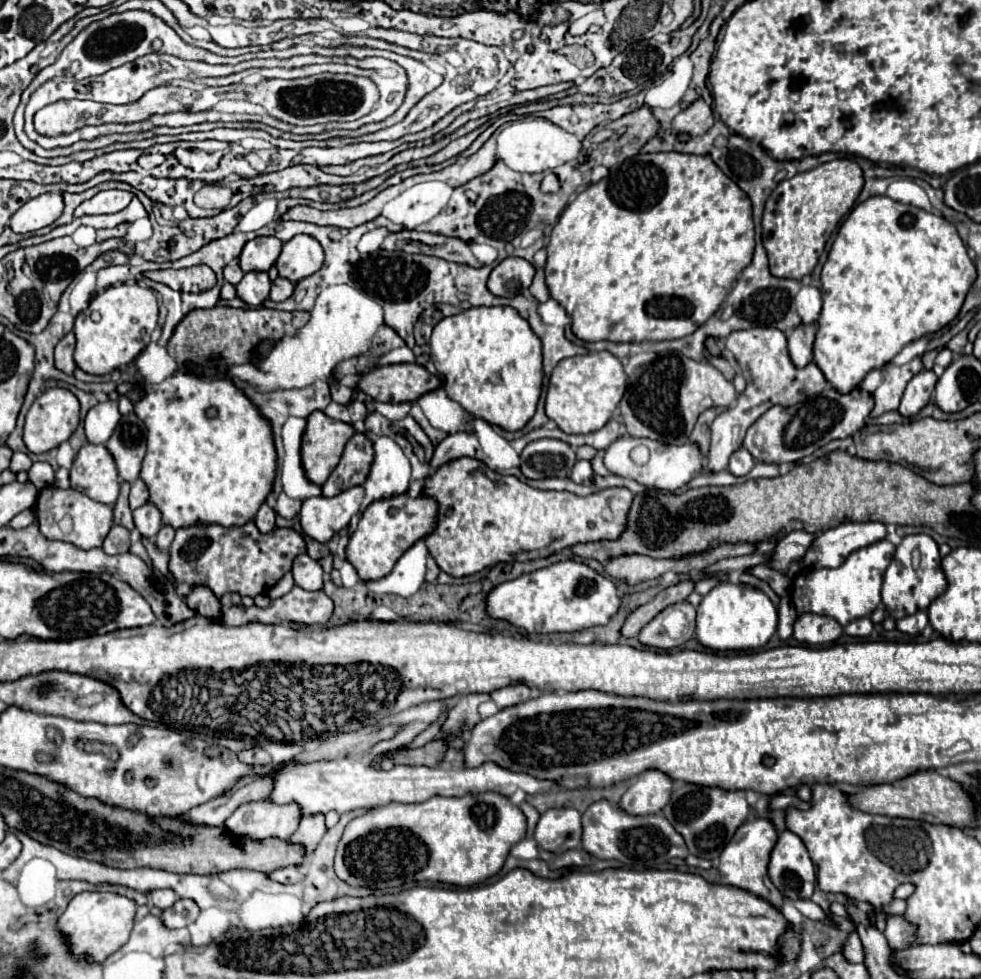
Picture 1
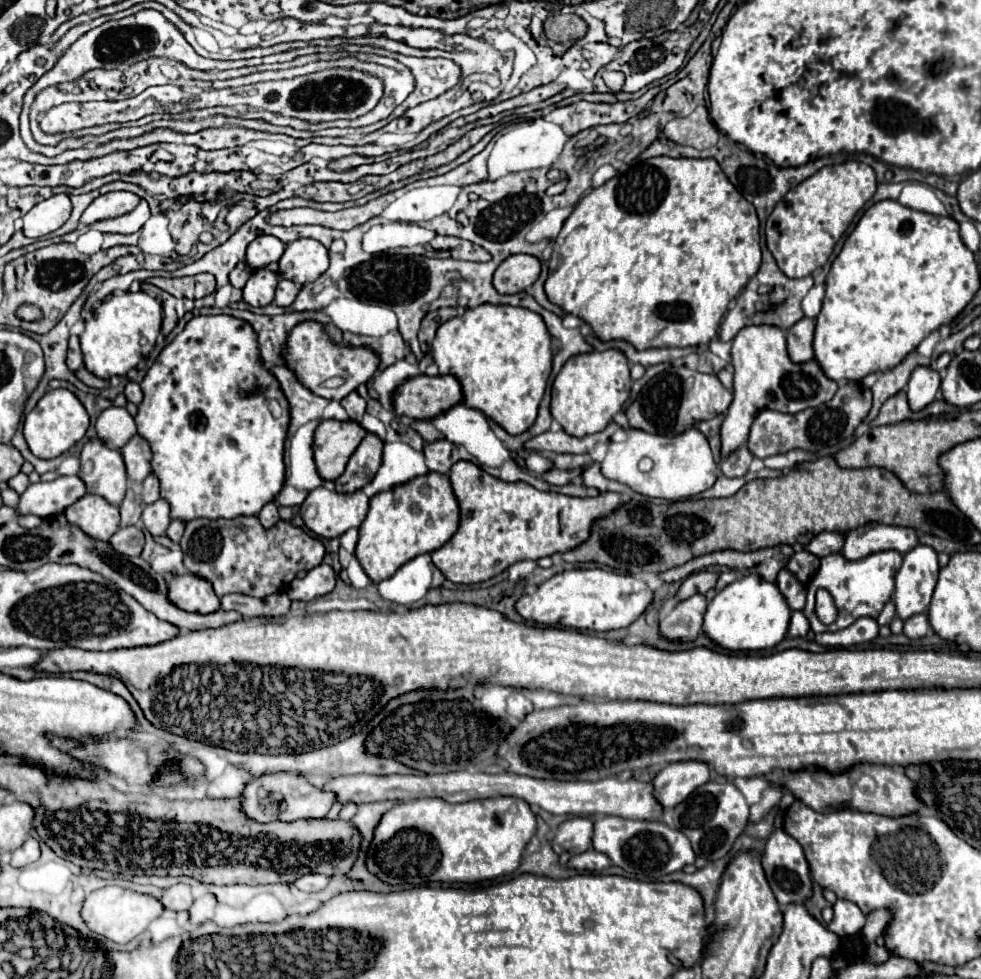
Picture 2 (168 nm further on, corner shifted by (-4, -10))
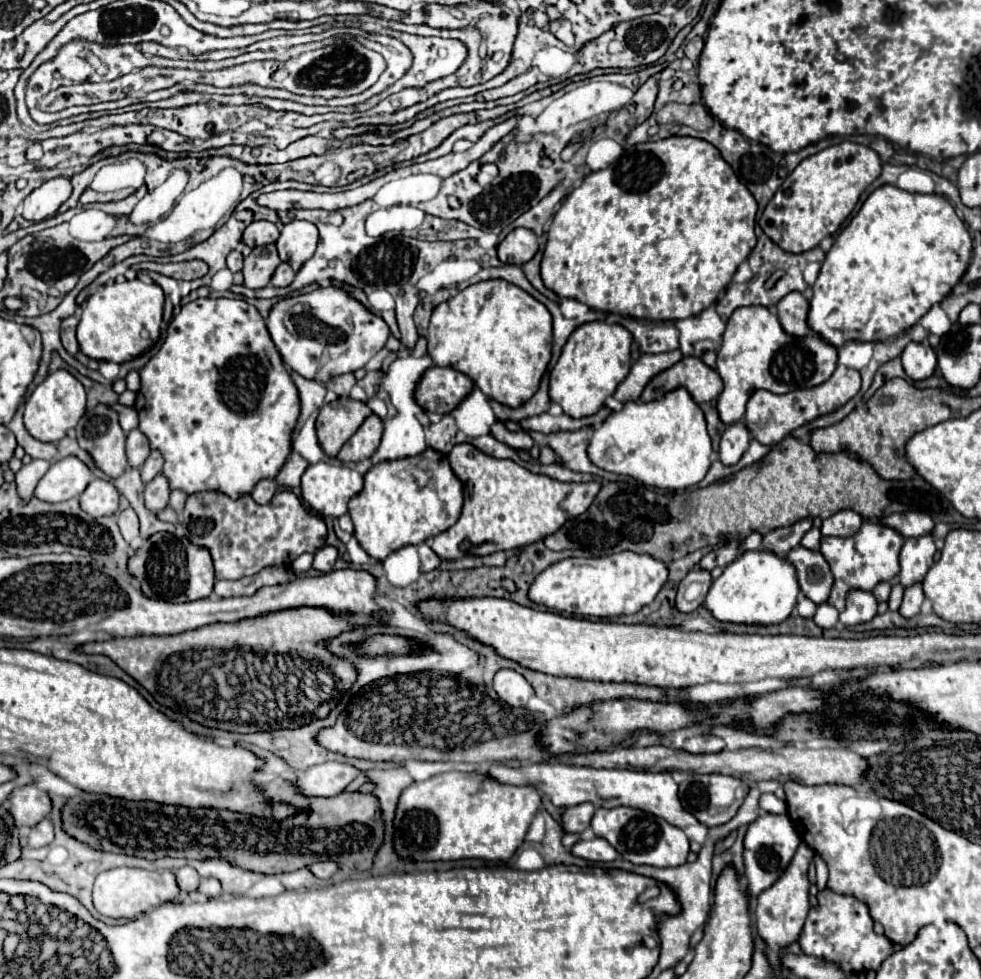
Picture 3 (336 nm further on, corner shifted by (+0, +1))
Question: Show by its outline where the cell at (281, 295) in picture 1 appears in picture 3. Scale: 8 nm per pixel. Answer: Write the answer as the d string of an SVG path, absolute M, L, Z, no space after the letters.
M281 263L281 265L275 269L271 283L273 283L275 287L287 287L287 285L291 285L293 279L295 279L295 271L291 269L291 265L289 265L289 263Z

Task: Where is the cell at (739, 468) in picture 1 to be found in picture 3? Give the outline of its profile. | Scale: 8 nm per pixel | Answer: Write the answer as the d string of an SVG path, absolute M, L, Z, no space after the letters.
M737 421L729 425L721 437L721 449L719 449L719 459L725 465L735 465L741 455L745 453L747 445L751 441L751 433L743 421Z

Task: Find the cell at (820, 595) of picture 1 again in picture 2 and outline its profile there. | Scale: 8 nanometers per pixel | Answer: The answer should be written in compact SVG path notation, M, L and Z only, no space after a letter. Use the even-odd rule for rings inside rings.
M895 550L877 552L877 554L871 554L871 556L867 556L865 560L859 560L859 562L849 562L841 554L821 558L819 570L815 572L815 576L807 584L807 604L805 604L805 610L803 610L809 624L811 624L811 630L815 634L837 632L837 630L851 626L855 620L859 620L863 616L877 618L879 612L883 610L883 606L891 600L891 594L895 590L895 574L901 568L901 562L903 562L903 558ZM819 588L827 588L831 592L833 600L835 600L835 606L839 608L839 620L833 622L831 626L825 626L823 622L819 622L819 618L815 614L815 592Z

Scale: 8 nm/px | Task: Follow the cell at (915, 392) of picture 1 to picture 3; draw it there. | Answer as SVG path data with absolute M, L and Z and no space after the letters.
M909 343L903 349L901 359L903 359L903 369L905 369L907 377L913 381L927 379L937 367L937 355L935 355L933 347L923 345L923 343Z

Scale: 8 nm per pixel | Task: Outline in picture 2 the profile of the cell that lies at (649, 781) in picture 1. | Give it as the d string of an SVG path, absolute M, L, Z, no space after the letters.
M677 762L665 766L655 778L655 800L663 810L675 808L681 804L697 786L705 784L711 778L707 764L697 762Z

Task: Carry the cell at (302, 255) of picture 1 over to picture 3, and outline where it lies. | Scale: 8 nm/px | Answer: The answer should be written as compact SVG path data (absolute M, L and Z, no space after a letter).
M289 221L281 227L281 237L277 239L279 257L293 269L299 269L313 257L317 241L319 233L311 221Z

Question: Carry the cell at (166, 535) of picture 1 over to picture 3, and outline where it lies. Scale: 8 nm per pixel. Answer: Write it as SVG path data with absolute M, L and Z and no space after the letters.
M175 489L175 491L171 491L169 505L171 505L175 511L183 511L183 507L185 507L185 501L187 501L187 493L185 493L185 491L181 491L181 489Z

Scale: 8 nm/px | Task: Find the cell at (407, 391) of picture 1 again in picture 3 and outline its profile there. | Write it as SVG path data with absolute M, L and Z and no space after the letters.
M431 367L419 381L415 397L429 413L447 415L473 391L473 387L475 383L467 375L451 367Z

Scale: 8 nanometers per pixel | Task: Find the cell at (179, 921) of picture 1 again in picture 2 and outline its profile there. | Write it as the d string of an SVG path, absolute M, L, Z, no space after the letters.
M203 896L203 898L195 900L195 904L189 908L189 922L191 922L191 926L199 926L199 924L211 920L213 906L215 906L215 900L209 898L209 896Z

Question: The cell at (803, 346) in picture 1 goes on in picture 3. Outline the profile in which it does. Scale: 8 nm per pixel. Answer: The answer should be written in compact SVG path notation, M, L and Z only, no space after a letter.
M799 291L787 293L775 307L777 307L779 323L789 335L803 337L809 333L809 325L807 325L809 301Z

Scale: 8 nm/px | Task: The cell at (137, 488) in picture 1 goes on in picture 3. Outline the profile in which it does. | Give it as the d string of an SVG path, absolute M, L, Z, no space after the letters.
M153 449L151 455L147 457L145 465L141 467L141 479L147 483L147 481L151 481L157 473L161 473L161 469L163 469L163 455L161 455L157 449Z

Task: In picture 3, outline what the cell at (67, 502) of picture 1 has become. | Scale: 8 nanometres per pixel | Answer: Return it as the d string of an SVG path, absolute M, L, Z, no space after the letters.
M93 479L79 497L79 503L81 509L85 509L85 513L89 513L91 517L113 515L119 507L119 491L111 481Z

